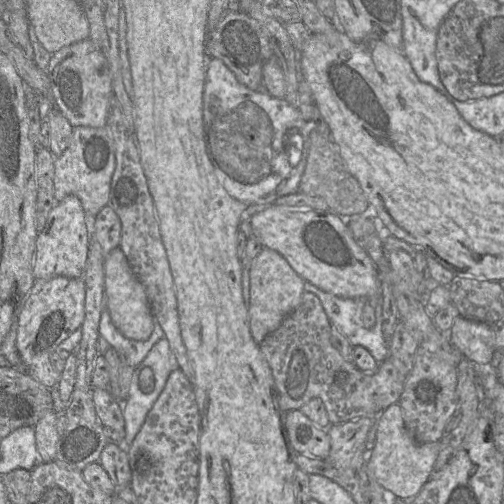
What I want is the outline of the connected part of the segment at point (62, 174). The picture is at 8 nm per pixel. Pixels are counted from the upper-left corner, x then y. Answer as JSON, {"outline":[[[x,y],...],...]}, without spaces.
{"outline":[[[105,126],[101,128],[75,127],[68,148],[61,156],[55,158],[55,199],[59,202],[69,195],[74,195],[79,198],[85,215],[96,216],[108,204],[115,165],[114,142]]]}

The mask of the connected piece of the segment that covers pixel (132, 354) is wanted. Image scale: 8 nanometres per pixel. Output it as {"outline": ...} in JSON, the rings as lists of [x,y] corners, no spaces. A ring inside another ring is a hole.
{"outline":[[[103,309],[98,327],[99,335],[102,336],[120,356],[125,356],[129,365],[136,367],[146,357],[152,346],[162,337],[164,331],[155,320],[153,331],[146,340],[132,340],[125,337],[113,324],[108,310]]]}

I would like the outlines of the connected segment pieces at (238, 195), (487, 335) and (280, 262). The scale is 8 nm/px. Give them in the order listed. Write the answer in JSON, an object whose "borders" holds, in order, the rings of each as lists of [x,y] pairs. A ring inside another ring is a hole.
{"borders":[[[[218,58],[208,59],[206,79],[203,91],[203,126],[207,155],[214,167],[214,172],[219,183],[223,186],[223,188],[231,197],[245,203],[247,206],[255,204],[270,205],[274,203],[279,197],[299,191],[299,183],[306,166],[306,158],[309,150],[310,135],[308,123],[303,119],[298,108],[291,106],[285,99],[277,99],[269,95],[266,91],[254,91],[241,84],[236,79],[235,75]],[[291,144],[292,146],[294,144],[301,144],[301,147],[303,146],[302,150],[301,148],[299,148],[301,151],[301,160],[298,162],[297,165],[291,165],[289,162],[288,153],[291,151]]],[[[459,316],[448,336],[452,345],[474,365],[490,365],[496,358],[492,325]]],[[[268,247],[262,248],[249,272],[249,325],[254,341],[260,345],[265,336],[277,329],[284,317],[300,304],[304,292],[304,280],[279,252]]]]}

